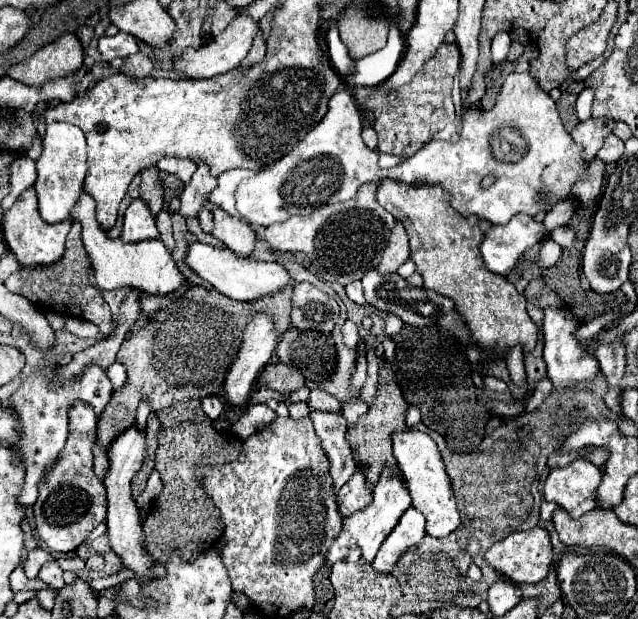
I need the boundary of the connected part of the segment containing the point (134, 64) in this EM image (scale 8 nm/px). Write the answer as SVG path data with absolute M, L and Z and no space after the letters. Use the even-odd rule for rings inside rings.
M137 52L137 54L129 56L129 58L125 58L119 70L129 78L147 78L149 72L153 70L153 62L151 62L151 58L147 54Z

